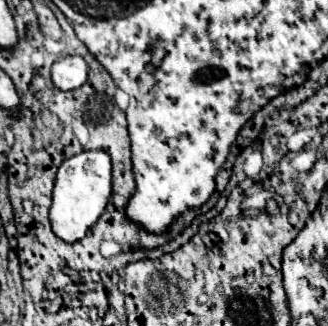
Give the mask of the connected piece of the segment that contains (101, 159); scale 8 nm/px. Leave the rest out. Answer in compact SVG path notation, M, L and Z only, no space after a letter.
M86 150L62 162L56 174L54 190L52 190L52 206L50 206L50 224L52 232L74 244L86 236L86 230L102 216L112 194L112 162L104 150Z

